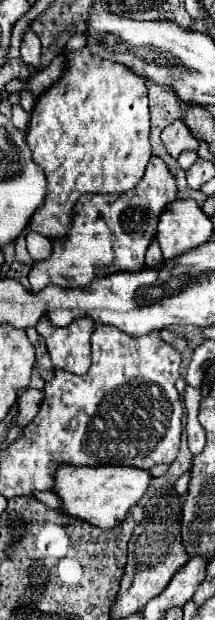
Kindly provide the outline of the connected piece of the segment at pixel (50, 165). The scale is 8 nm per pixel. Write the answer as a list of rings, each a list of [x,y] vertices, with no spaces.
[[[87,48],[77,52],[63,50],[61,54],[65,56],[65,70],[61,78],[37,98],[27,126],[27,146],[47,178],[47,196],[39,212],[31,216],[29,230],[35,230],[47,238],[61,238],[67,232],[71,226],[71,210],[81,194],[123,194],[135,188],[151,158],[145,80],[135,76],[123,64],[91,56]]]

